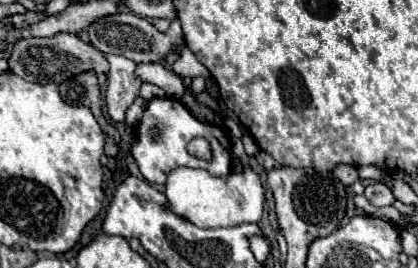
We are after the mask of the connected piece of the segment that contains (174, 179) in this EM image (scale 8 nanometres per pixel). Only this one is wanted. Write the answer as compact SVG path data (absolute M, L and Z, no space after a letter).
M232 138L232 153L242 161L240 173L230 173L226 177L210 175L206 169L174 169L166 179L166 205L178 217L198 225L198 227L234 227L242 223L258 223L264 215L264 185L258 173L250 167L250 157L246 155L241 139Z

